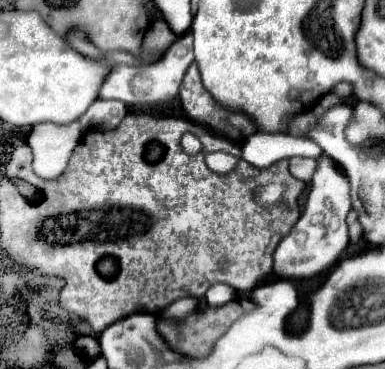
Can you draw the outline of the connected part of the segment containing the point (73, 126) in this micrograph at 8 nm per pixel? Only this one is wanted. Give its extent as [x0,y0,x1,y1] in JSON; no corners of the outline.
[28,121,80,179]

